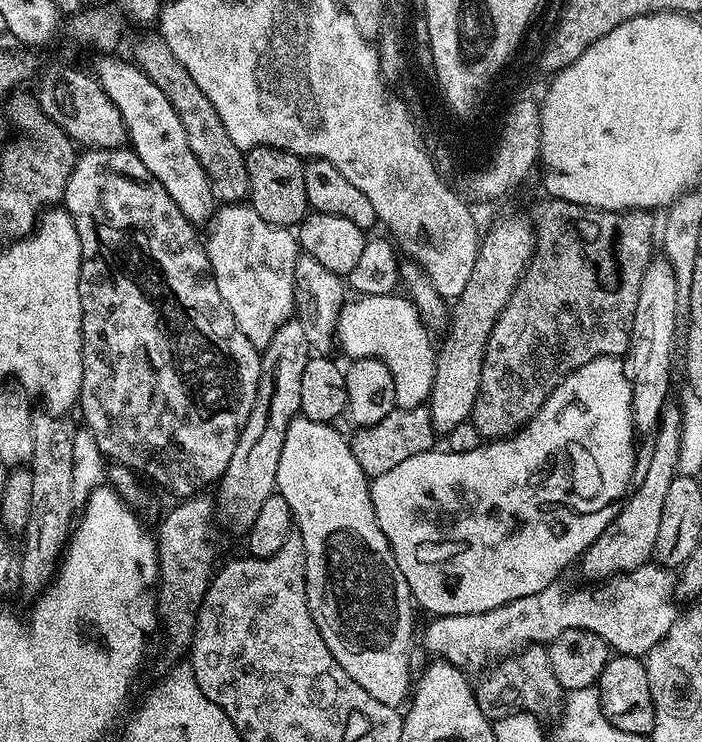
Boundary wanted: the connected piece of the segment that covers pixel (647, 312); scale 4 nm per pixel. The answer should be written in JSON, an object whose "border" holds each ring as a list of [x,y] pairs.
{"border":[[[654,258],[648,263],[646,274],[642,274],[642,286],[638,290],[638,306],[634,309],[634,326],[628,343],[628,351],[623,357],[624,373],[632,387],[632,422],[637,433],[655,433],[660,417],[669,403],[668,387],[672,384],[672,351],[677,351],[676,323],[682,320],[682,306],[678,302],[678,286],[670,262]]]}

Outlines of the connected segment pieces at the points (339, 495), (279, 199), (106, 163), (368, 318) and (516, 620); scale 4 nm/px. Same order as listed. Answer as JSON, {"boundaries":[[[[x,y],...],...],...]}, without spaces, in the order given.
{"boundaries":[[[[297,414],[286,430],[282,458],[278,458],[276,492],[290,506],[295,531],[299,532],[306,554],[306,598],[314,622],[338,666],[378,702],[400,708],[409,699],[414,679],[410,676],[412,645],[412,591],[398,570],[398,562],[388,545],[386,534],[374,518],[370,478],[358,466],[349,437],[331,423]]],[[[250,148],[244,157],[248,175],[250,206],[266,222],[279,228],[295,229],[308,215],[305,161],[281,148]]],[[[131,147],[122,148],[90,148],[81,151],[76,158],[76,165],[70,174],[70,182],[66,182],[66,190],[62,207],[70,214],[74,222],[74,230],[78,230],[78,238],[82,246],[80,255],[80,281],[78,294],[82,298],[82,386],[78,401],[78,412],[84,415],[83,427],[88,429],[98,442],[98,449],[113,465],[128,468],[139,474],[145,481],[153,480],[161,484],[176,498],[187,498],[203,493],[217,483],[223,476],[226,466],[230,466],[230,457],[234,454],[234,446],[238,446],[238,438],[242,434],[242,426],[246,426],[246,418],[250,418],[250,410],[254,406],[254,398],[258,390],[260,377],[261,353],[238,330],[238,322],[234,322],[234,314],[226,306],[222,294],[218,290],[218,282],[212,273],[208,261],[208,249],[205,241],[198,233],[197,225],[191,224],[174,206],[174,198],[166,194],[166,186],[147,172],[142,159],[132,151]]],[[[389,294],[387,296],[362,296],[347,301],[346,307],[340,311],[338,329],[348,328],[348,348],[356,358],[375,358],[382,360],[392,372],[394,378],[394,394],[397,408],[418,408],[428,403],[428,395],[434,386],[434,370],[436,369],[437,349],[432,348],[429,329],[420,319],[420,312],[415,304],[404,294]]],[[[649,562],[622,576],[613,576],[611,580],[599,586],[584,586],[588,588],[576,588],[573,592],[568,588],[563,588],[562,584],[560,582],[551,584],[549,588],[543,588],[538,594],[518,598],[494,610],[461,616],[437,616],[429,619],[428,629],[424,632],[425,645],[423,647],[433,657],[448,660],[465,674],[480,671],[483,673],[493,662],[511,657],[527,648],[529,644],[547,646],[564,632],[577,628],[601,636],[613,653],[644,658],[647,657],[651,648],[658,646],[658,642],[666,638],[666,634],[676,625],[678,619],[678,611],[676,612],[678,580],[663,564]]]]}

